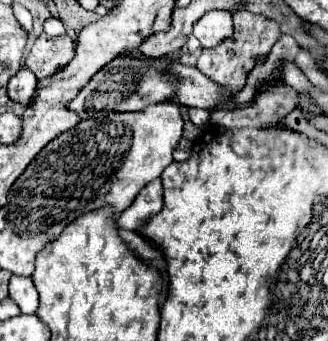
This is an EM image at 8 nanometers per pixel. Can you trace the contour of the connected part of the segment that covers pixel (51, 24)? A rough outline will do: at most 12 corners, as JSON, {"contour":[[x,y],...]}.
{"contour":[[50,16],[44,32],[50,36],[64,34],[60,18]]}

